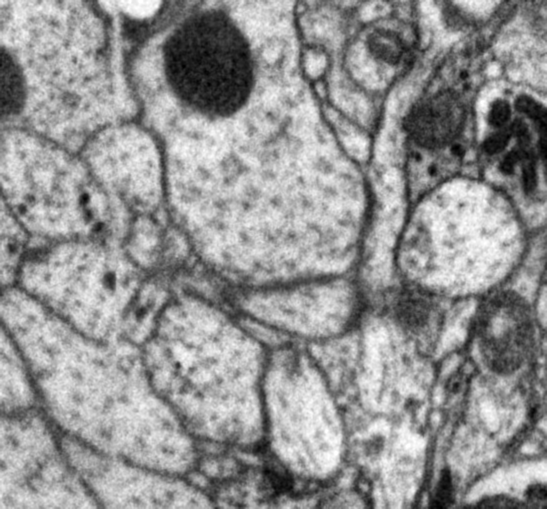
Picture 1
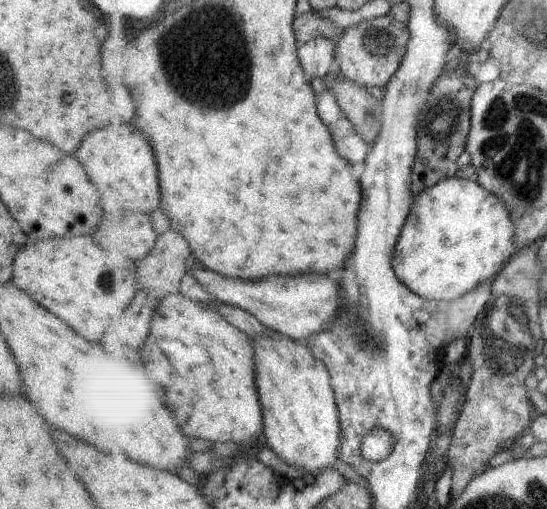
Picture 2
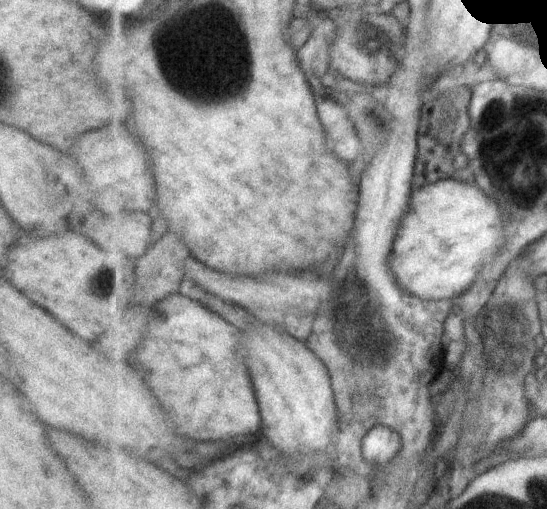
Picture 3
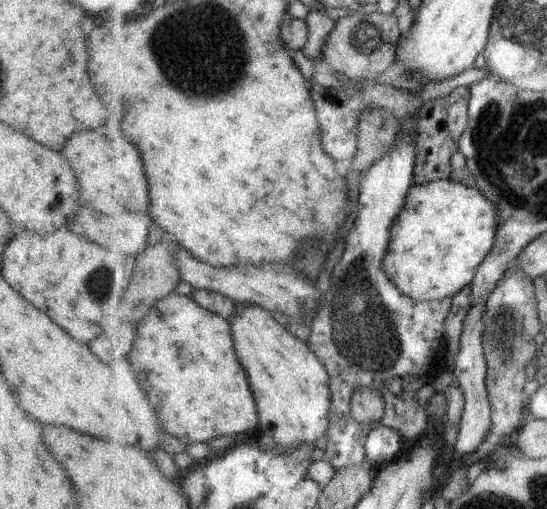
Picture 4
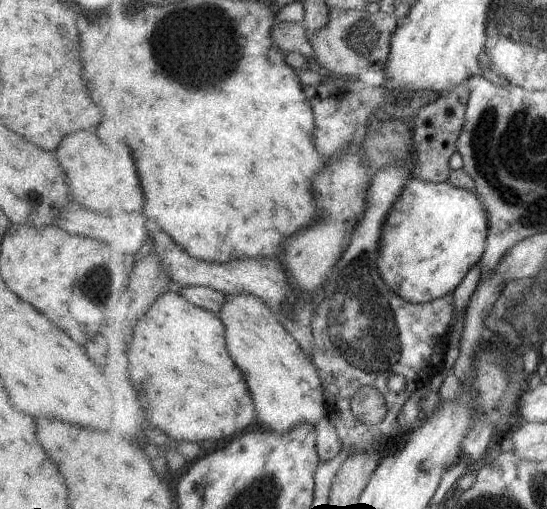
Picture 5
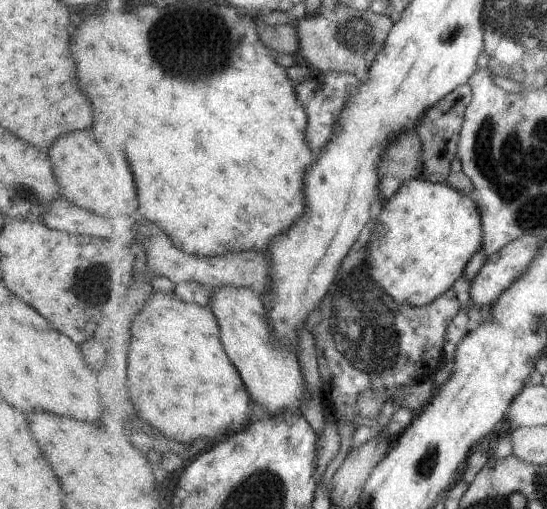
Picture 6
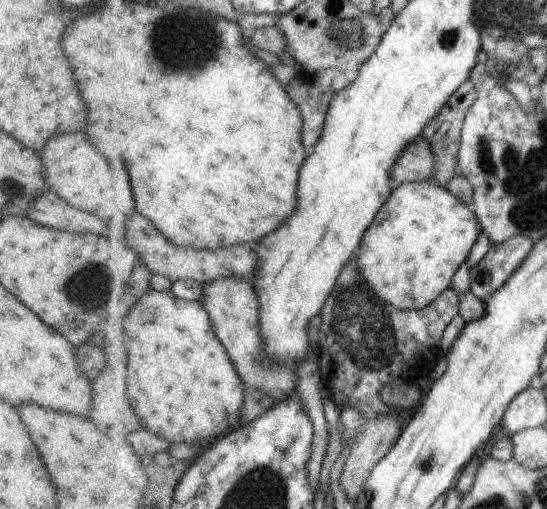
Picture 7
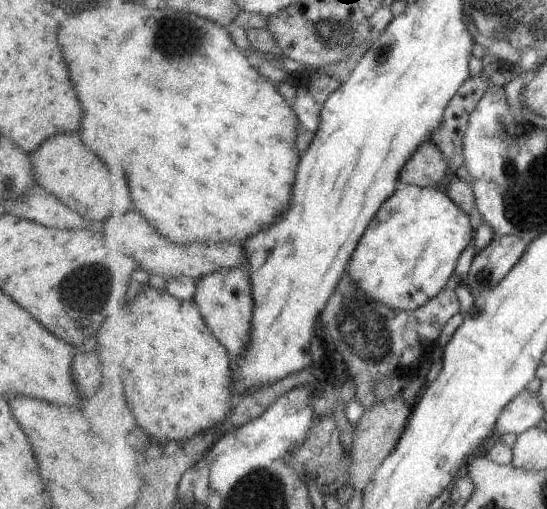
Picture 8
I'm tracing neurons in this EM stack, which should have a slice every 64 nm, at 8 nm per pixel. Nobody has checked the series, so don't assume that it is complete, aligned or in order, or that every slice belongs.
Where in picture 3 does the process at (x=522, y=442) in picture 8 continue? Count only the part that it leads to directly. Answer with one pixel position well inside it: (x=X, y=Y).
(x=545, y=434)

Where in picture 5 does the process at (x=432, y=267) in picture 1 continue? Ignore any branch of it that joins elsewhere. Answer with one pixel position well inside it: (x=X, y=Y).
(x=437, y=234)

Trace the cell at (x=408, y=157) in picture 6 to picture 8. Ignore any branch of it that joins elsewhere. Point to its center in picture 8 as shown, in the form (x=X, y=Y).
(x=427, y=168)

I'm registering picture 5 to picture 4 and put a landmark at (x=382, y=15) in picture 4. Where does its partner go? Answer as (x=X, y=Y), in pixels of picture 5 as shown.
(x=382, y=15)

